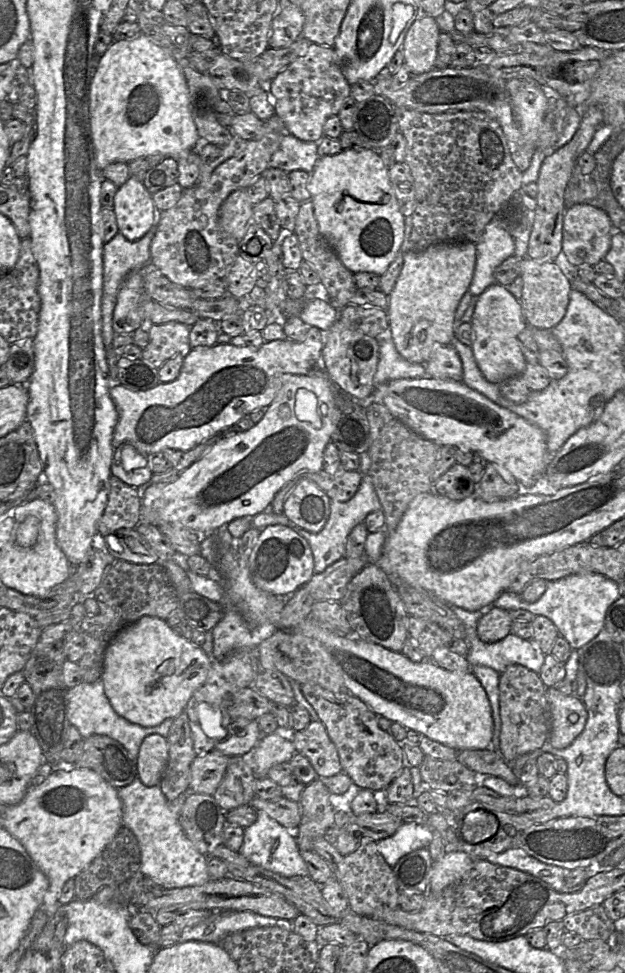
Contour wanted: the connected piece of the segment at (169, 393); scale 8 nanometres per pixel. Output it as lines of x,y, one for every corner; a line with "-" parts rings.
309,326
302,342
288,338
265,342
259,347
239,347
232,344
197,346
184,357
179,376
172,382
159,382
146,391
132,391
119,382
111,383
109,394
115,403
119,419
114,429
113,448
130,444
138,452
151,457
165,449
187,451
202,442
224,433
240,419
259,408
267,408
282,386
282,375
305,375
321,367
321,351
324,334
318,328

